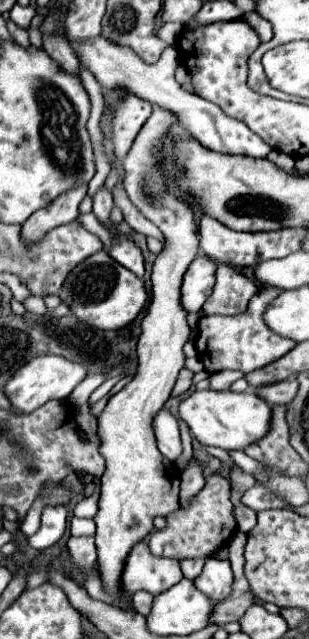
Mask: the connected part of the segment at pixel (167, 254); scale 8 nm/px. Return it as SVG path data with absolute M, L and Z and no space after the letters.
M153 106L153 114L149 116L147 124L143 124L139 136L135 138L135 144L131 146L131 152L123 160L123 188L135 208L163 232L165 244L153 264L153 296L147 314L141 322L143 332L137 344L137 376L121 392L111 396L107 408L99 416L101 452L107 462L107 470L101 476L99 510L93 518L97 524L95 544L99 552L103 586L107 592L121 600L131 598L123 596L117 586L119 568L123 566L131 544L143 540L153 530L155 516L167 516L179 510L177 500L181 472L157 450L151 424L153 412L167 402L177 374L185 366L183 346L189 340L191 328L187 324L187 310L181 304L181 282L183 274L199 252L199 232L193 206L185 198L169 192L165 184L167 174L161 164L161 148L173 124L177 124L177 118L169 110Z

